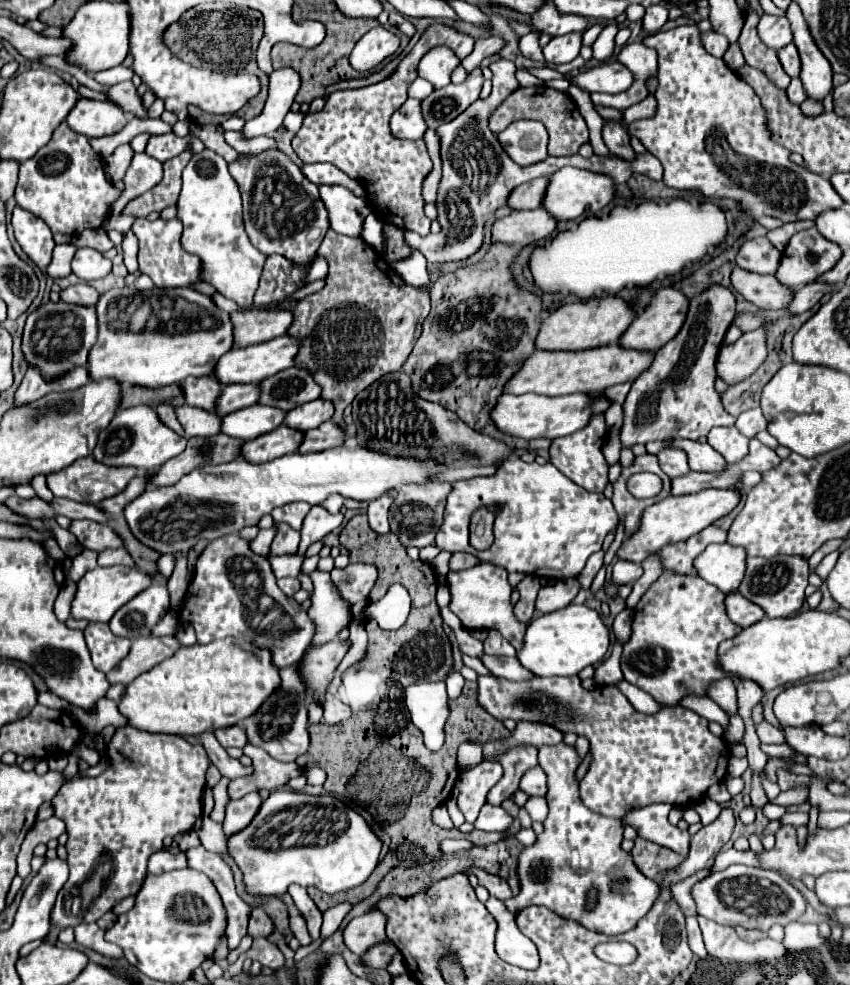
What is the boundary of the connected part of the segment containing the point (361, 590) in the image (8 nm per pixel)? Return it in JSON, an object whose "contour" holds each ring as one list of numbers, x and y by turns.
{"contour":[[348,564,342,570,332,570,332,582,342,592,342,598,346,598,350,604,370,596,376,576,378,572,374,564]]}

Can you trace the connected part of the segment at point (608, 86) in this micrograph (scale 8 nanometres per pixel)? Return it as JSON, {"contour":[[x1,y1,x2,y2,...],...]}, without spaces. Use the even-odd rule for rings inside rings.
{"contour":[[608,60,572,76,570,84,586,92,618,94,618,92,624,92,632,84,632,76,630,76,630,70,624,68,622,64,618,64,616,60]]}

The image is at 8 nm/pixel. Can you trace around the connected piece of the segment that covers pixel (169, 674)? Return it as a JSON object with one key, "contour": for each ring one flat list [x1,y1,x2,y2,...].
{"contour":[[230,638,210,644,180,648,152,670,140,674,118,702,128,726,144,732,196,736,232,726,252,716,262,700,278,688,278,670,270,664,270,652,248,652]]}

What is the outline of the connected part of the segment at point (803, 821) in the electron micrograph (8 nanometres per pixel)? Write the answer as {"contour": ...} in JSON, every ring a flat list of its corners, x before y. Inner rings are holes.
{"contour":[[786,812,779,820,783,826,791,824,795,828,798,828,800,826,808,824,809,814,802,812,795,813]]}

